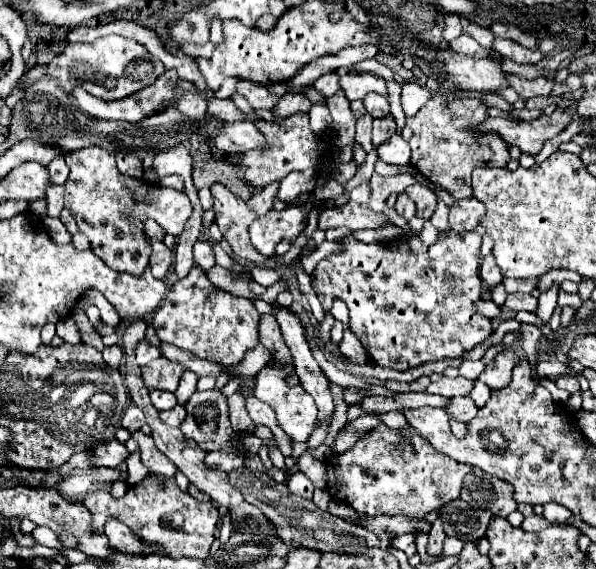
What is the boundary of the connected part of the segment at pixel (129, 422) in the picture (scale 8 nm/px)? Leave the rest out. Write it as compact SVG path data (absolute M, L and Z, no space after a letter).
M129 404L127 410L125 410L125 416L123 416L123 420L121 420L121 426L125 426L129 432L135 432L135 430L139 430L143 424L145 424L143 410L139 410L137 404Z

